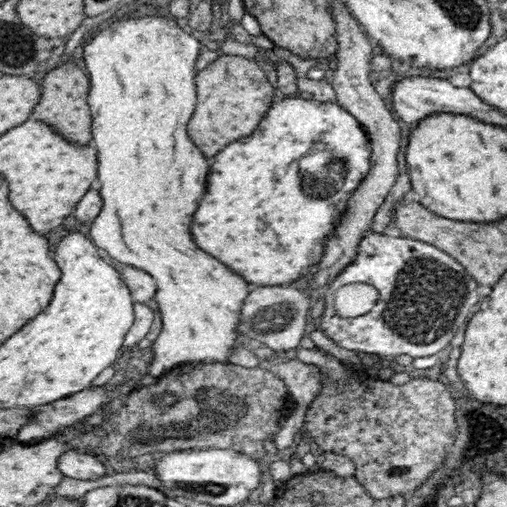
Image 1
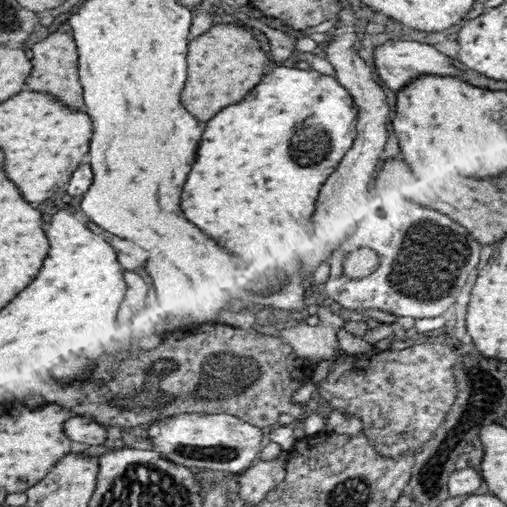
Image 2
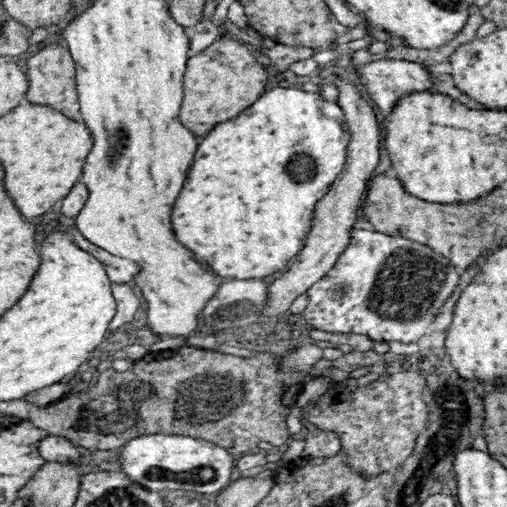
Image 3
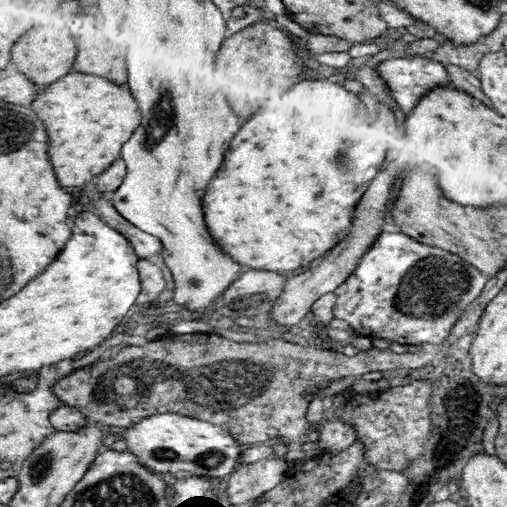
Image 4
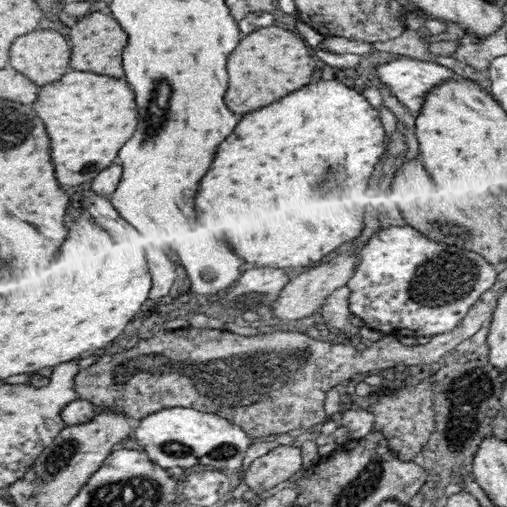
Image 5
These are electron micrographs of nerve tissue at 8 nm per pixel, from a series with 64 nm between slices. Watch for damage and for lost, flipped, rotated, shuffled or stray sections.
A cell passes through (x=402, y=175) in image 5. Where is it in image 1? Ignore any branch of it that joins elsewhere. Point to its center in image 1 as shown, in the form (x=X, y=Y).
(x=487, y=249)

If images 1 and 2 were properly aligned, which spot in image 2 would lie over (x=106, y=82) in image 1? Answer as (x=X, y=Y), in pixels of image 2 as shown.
(x=97, y=53)

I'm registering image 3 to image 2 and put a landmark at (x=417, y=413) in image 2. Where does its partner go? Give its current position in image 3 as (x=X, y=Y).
(x=395, y=439)

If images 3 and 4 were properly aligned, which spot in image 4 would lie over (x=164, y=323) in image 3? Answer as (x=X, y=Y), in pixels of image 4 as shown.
(x=190, y=306)

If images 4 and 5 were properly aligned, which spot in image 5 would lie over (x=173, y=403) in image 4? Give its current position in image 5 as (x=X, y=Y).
(x=188, y=398)

